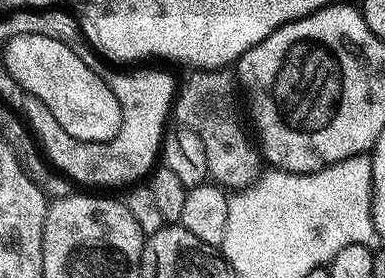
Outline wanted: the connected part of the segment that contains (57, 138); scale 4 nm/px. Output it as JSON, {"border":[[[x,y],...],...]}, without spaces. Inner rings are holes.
{"border":[[[147,66],[147,76],[143,80],[143,106],[131,106],[131,116],[123,116],[123,129],[127,126],[127,130],[135,130],[137,128],[137,116],[135,114],[151,114],[149,120],[151,120],[151,128],[147,126],[147,130],[151,130],[151,136],[147,132],[143,132],[143,136],[119,136],[119,140],[108,140],[105,144],[94,144],[93,142],[81,142],[77,138],[73,138],[69,134],[65,134],[65,130],[61,130],[61,126],[58,122],[51,120],[51,152],[47,155],[46,159],[49,161],[52,169],[58,170],[67,177],[68,180],[74,182],[76,185],[88,184],[88,189],[91,190],[111,190],[107,188],[123,188],[134,185],[136,182],[148,175],[156,167],[157,161],[161,156],[161,149],[163,147],[163,137],[169,127],[169,117],[173,112],[173,105],[175,103],[175,97],[177,95],[177,80],[174,80],[167,72],[162,72],[157,66]]]}

